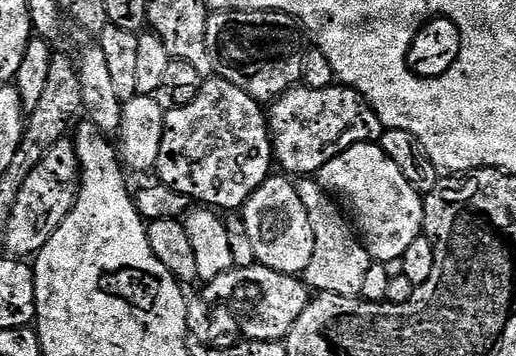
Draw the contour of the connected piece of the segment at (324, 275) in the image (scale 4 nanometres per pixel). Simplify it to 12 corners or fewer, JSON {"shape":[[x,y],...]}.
{"shape":[[306,178],[316,233],[304,282],[360,296],[371,262],[346,212]]}

